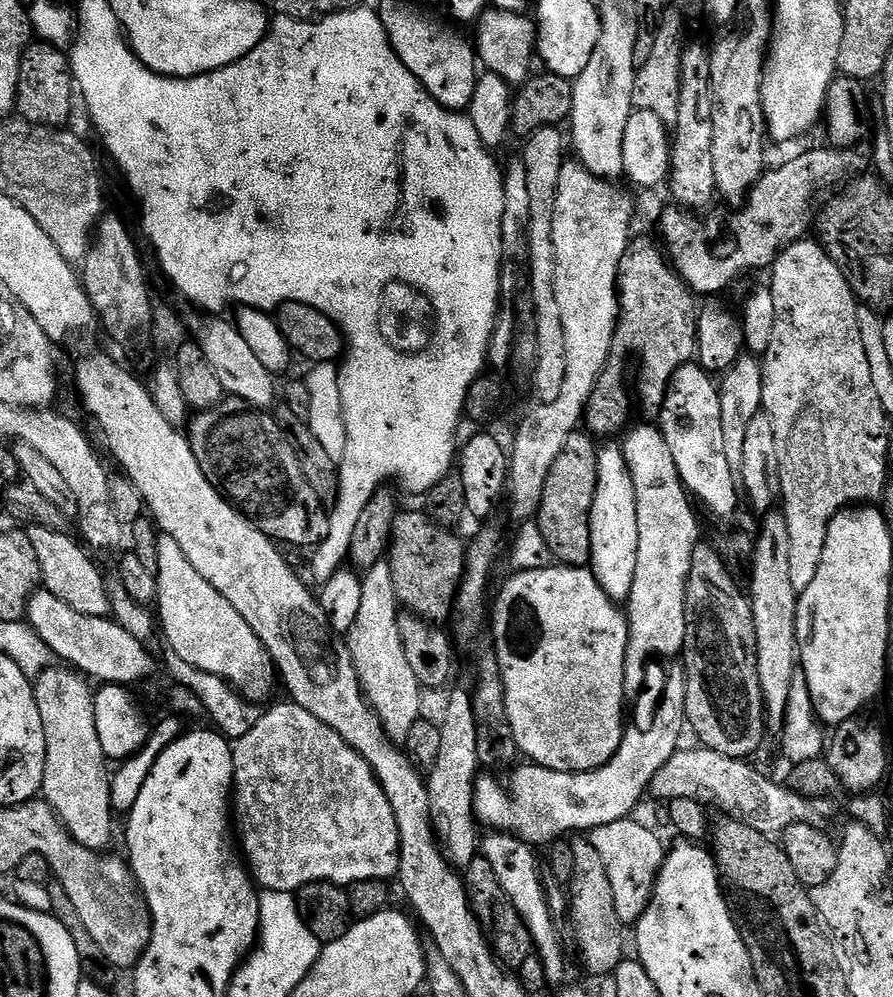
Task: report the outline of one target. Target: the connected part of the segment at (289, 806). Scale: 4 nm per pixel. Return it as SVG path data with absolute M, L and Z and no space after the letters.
M295 702L287 703L276 704L268 713L264 712L253 729L233 743L232 761L236 768L233 776L234 812L235 815L236 812L238 814L242 832L240 844L255 883L261 889L266 888L272 891L269 892L272 894L288 894L284 892L294 894L306 885L314 883L330 883L336 887L347 888L358 881L387 881L390 880L390 877L393 879L400 869L400 835L397 833L397 823L394 821L390 802L386 798L385 792L380 788L379 780L376 779L374 771L341 736L334 734L334 730L330 730L322 722L318 722L318 718L314 718L314 714L310 714Z

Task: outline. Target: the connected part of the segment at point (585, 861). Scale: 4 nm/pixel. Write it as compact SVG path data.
M576 838L571 841L574 850L574 870L570 891L570 917L576 927L576 944L580 947L580 956L584 959L584 968L599 978L615 973L616 967L626 959L624 952L624 932L626 926L614 910L614 893L610 887L610 878L606 866L602 866L602 854L594 850L591 839Z

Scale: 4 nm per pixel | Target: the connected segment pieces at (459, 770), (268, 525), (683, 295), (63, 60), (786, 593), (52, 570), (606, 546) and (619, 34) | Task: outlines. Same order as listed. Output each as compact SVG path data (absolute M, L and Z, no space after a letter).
M466 687L456 688L444 708L444 721L439 721L441 747L437 761L430 769L426 783L430 798L430 814L437 843L448 863L456 868L466 868L478 854L480 834L474 814L474 784L480 767L477 762L478 726L474 722L472 693Z
M228 398L219 408L200 410L193 416L196 417L192 420L192 432L190 431L192 449L196 456L202 457L208 479L273 542L279 542L281 545L293 544L296 548L308 548L307 550L315 549L324 539L328 529L328 512L306 482L298 466L298 458L286 442L284 431L276 425L275 415L246 406L242 400Z
M648 236L629 239L626 254L622 254L620 277L616 279L620 318L616 321L612 356L618 358L631 352L644 353L640 370L648 385L644 388L640 404L646 411L656 414L664 406L664 396L668 393L672 375L682 365L696 360L698 300L672 267L663 247L653 240Z
M34 42L29 45L23 54L23 62L19 70L19 86L16 91L17 113L30 121L34 126L39 127L65 127L65 124L72 114L72 104L76 99L76 87L74 77L71 73L71 63L69 57L58 48L47 43Z
M769 511L760 537L755 537L750 553L752 592L750 603L756 635L756 669L764 699L764 718L769 733L783 733L786 706L790 702L790 682L798 671L796 647L796 602L798 594L790 583L790 530L786 530L783 511Z
M54 528L27 529L26 535L36 551L36 561L40 563L42 584L47 591L69 604L74 610L91 616L108 616L110 612L110 588L104 585L96 564L83 552L79 539L71 540L69 533Z
M608 442L596 454L597 482L594 506L590 510L591 570L598 586L617 602L627 601L634 586L634 570L638 566L638 506L634 494L634 478L626 466L624 449Z
M616 4L603 5L598 46L594 46L594 54L590 54L590 62L586 62L586 70L582 70L582 74L578 74L572 80L572 115L570 117L572 140L570 136L570 148L572 146L576 151L575 159L583 164L587 172L601 178L616 178L612 176L619 177L624 171L622 138L626 132L626 122L630 122L634 111L632 91L637 69L634 62L634 46L638 31L633 17L629 13L628 16Z

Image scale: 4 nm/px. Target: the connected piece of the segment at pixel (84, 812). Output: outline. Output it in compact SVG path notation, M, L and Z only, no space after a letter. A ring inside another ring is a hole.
M50 666L34 682L36 701L46 734L46 774L42 778L42 796L58 819L64 823L64 828L79 844L87 848L104 850L112 840L112 776L110 769L108 770L110 761L102 750L102 738L98 738L94 688L91 688L93 685L79 671L68 666L56 667Z

